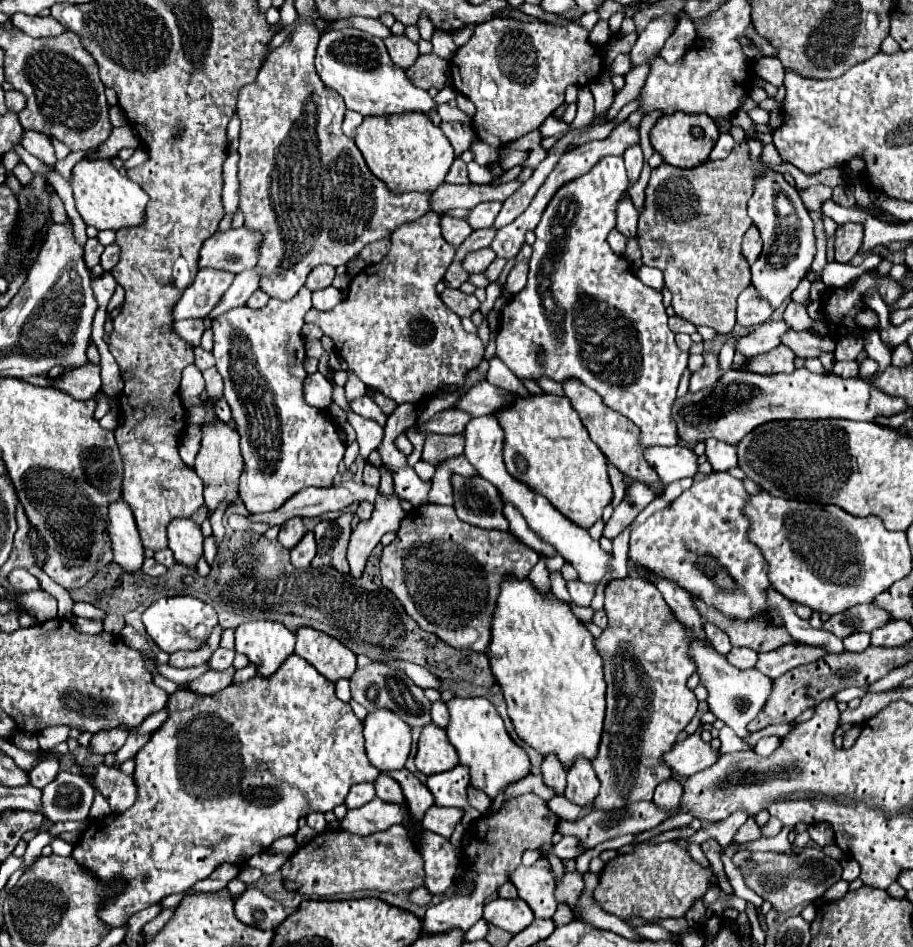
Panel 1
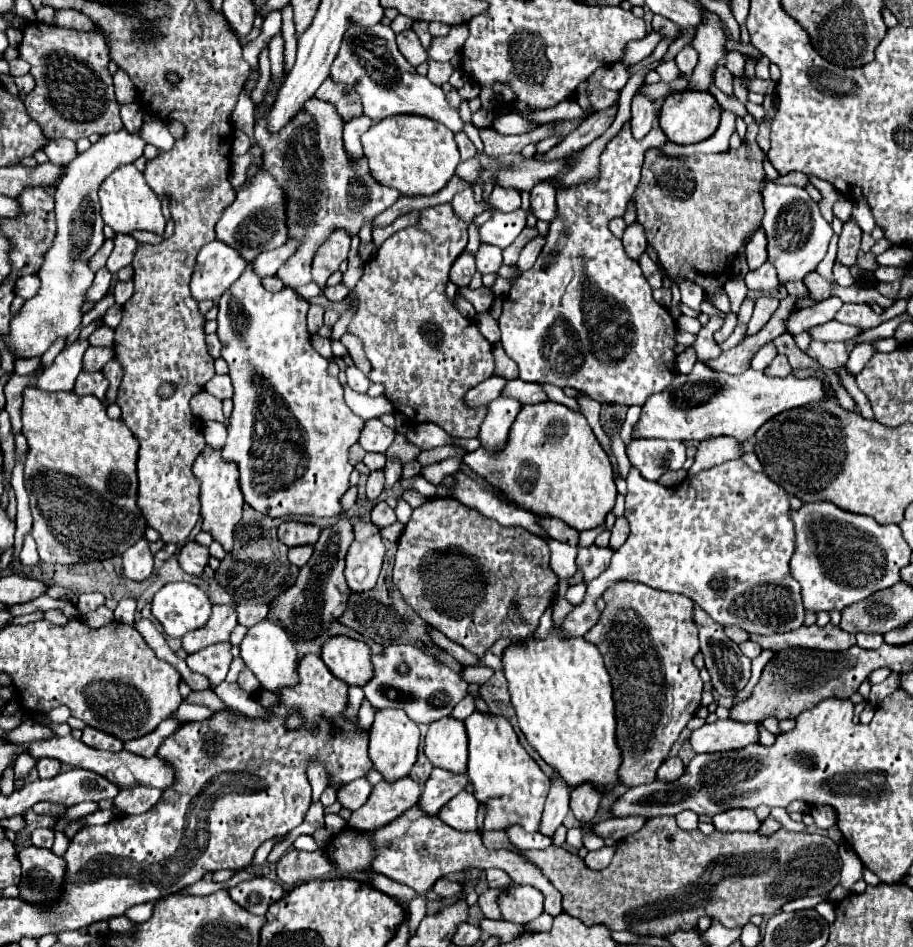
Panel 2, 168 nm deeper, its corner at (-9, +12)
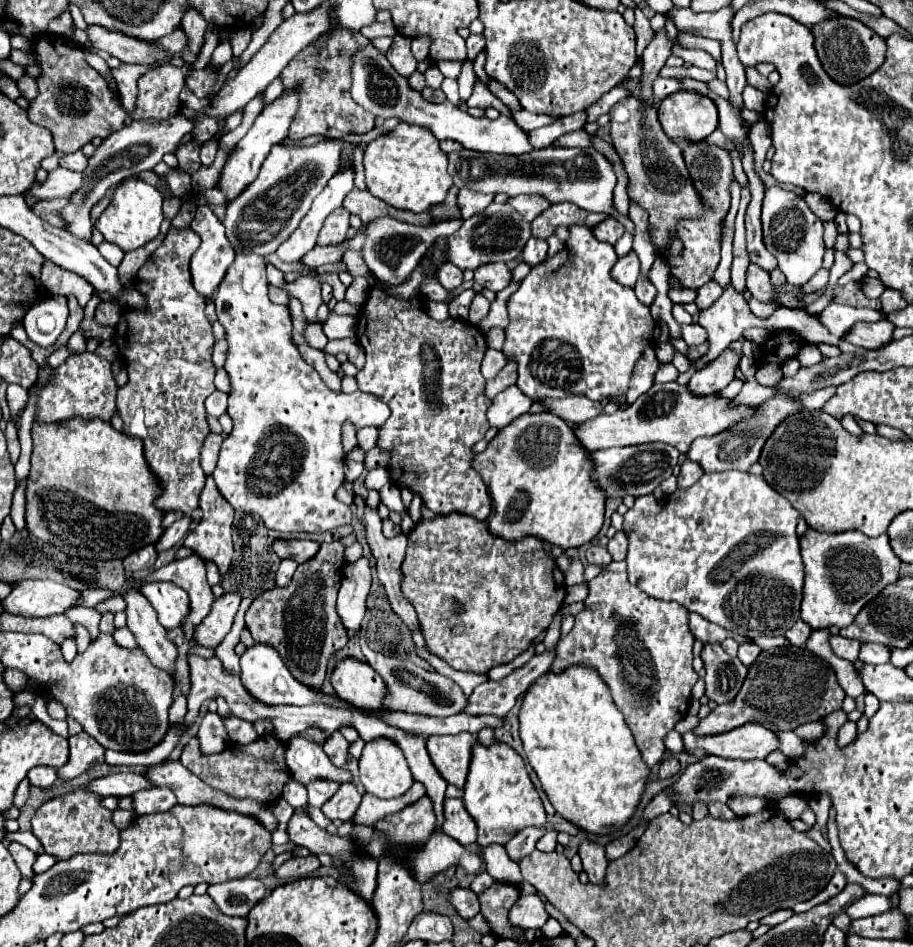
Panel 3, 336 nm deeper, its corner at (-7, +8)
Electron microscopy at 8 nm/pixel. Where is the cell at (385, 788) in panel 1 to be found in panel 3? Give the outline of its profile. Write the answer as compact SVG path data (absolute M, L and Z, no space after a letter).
M295 737L287 743L285 759L287 759L285 763L291 775L301 783L309 783L315 779L331 779L331 781L341 781L341 783L351 781L349 771L337 769L329 761L321 745L307 741L303 737Z

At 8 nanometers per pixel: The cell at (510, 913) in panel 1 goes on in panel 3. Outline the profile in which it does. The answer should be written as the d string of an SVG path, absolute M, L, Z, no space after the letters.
M521 895L513 905L509 919L513 925L519 925L523 929L541 929L541 925L545 925L549 919L549 913L537 895Z

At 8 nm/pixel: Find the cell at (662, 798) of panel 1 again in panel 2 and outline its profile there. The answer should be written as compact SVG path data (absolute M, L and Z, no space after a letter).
M671 757L671 759L667 759L667 761L659 767L659 771L657 771L657 779L663 781L663 783L677 781L677 777L683 775L683 769L685 769L683 761L681 761L679 757Z

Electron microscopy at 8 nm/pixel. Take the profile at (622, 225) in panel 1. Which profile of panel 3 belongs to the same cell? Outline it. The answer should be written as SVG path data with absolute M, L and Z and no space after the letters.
M633 251L613 265L613 279L625 287L635 287L637 275L639 275L639 259Z

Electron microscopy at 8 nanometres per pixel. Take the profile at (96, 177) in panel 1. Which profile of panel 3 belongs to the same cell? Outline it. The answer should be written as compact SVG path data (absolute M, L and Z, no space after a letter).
M129 177L115 191L113 201L101 213L101 217L97 219L97 229L103 233L105 241L115 243L125 253L133 251L133 249L139 249L159 235L159 227L161 227L161 221L163 221L161 205L163 205L163 195L155 187L147 185L141 179Z

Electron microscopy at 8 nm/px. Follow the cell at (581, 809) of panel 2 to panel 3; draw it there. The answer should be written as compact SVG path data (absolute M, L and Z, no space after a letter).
M583 841L579 847L579 857L583 861L583 871L587 873L589 883L601 885L605 881L605 871L607 871L607 859L603 847L591 841Z

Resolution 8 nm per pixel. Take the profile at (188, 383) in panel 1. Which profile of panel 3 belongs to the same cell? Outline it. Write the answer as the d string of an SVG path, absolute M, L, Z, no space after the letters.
M213 433L205 439L203 451L201 451L201 465L203 465L203 471L205 471L207 475L211 475L213 469L215 469L221 441L223 441L223 437L221 437L221 435L213 435Z

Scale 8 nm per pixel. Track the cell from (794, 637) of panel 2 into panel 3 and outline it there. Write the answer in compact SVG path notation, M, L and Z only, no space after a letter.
M831 637L831 647L837 657L847 659L851 663L859 661L859 649L861 649L859 641L849 641L845 637Z

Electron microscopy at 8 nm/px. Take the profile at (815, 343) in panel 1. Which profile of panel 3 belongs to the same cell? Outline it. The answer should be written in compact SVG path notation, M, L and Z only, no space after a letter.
M887 319L875 321L875 323L857 323L845 335L845 339L857 347L863 347L863 349L879 349L879 347L891 343L893 329L895 327Z

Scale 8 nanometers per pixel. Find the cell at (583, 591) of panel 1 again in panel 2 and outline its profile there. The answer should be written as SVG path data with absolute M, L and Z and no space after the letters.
M597 545L581 547L577 553L577 569L583 573L585 583L599 577L599 573L603 573L603 569L607 569L607 565L611 563L611 557L613 557L611 547L597 547Z

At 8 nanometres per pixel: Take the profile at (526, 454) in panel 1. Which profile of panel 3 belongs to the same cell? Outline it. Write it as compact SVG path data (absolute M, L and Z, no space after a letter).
M525 413L517 417L489 441L483 453L475 455L475 469L483 477L493 501L493 513L487 519L487 529L495 537L503 537L507 541L537 537L565 551L589 543L603 525L605 497L603 491L593 485L593 463L589 461L589 453L581 449L573 429L553 413Z

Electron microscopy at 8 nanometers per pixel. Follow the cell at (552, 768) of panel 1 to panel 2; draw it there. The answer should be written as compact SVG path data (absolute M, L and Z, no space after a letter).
M553 773L539 833L551 837L555 833L555 829L563 823L563 819L569 811L569 793L571 793L571 789L567 783L563 783L563 777L559 777L559 773Z

